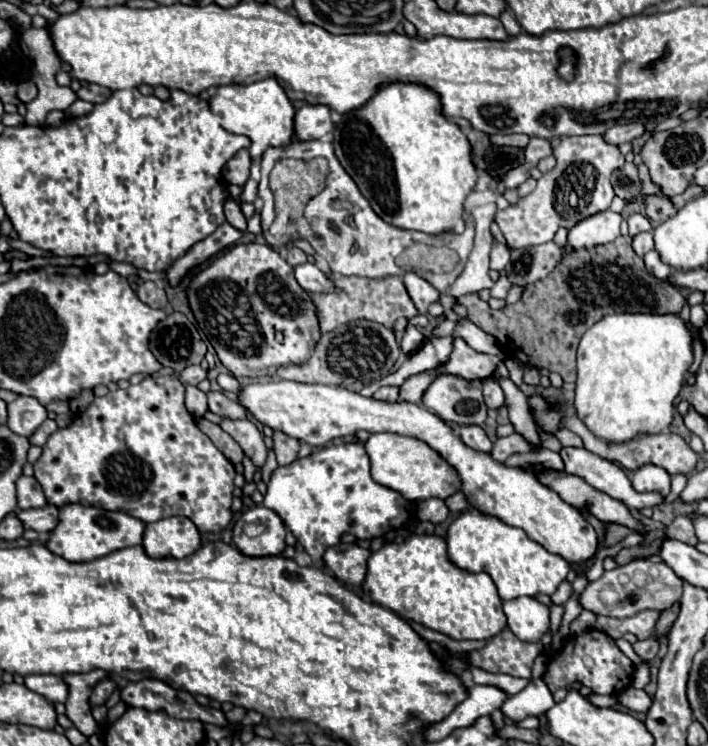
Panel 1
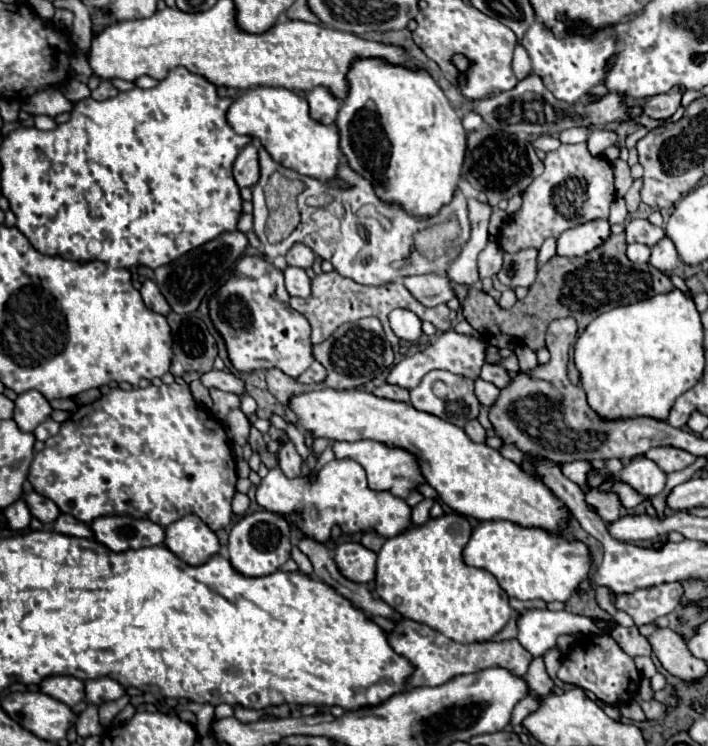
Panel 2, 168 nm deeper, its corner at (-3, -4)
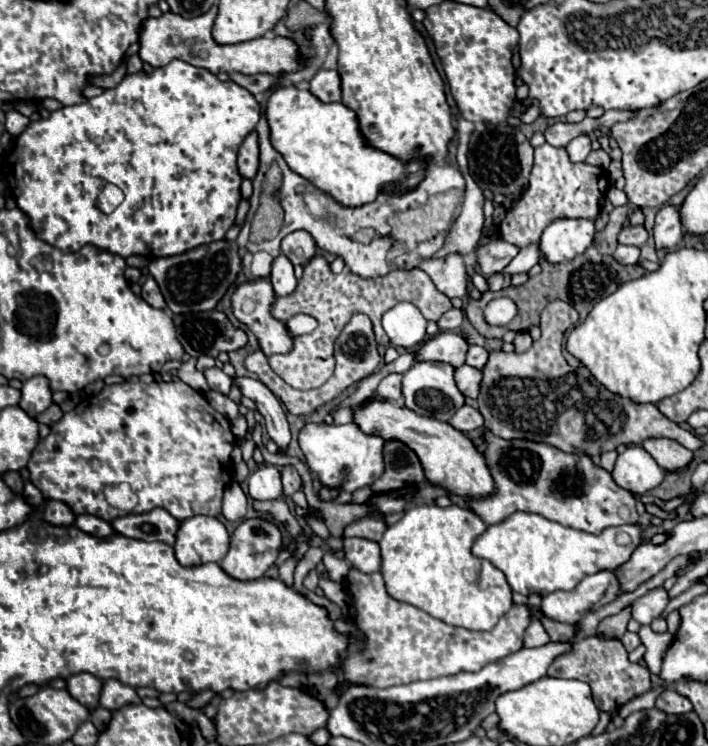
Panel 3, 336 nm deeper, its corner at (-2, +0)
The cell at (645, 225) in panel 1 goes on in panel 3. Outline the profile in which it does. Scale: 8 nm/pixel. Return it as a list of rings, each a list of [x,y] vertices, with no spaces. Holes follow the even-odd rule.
[[[624,226],[622,232],[618,234],[620,244],[632,244],[632,246],[642,246],[648,240],[648,232],[644,226]]]

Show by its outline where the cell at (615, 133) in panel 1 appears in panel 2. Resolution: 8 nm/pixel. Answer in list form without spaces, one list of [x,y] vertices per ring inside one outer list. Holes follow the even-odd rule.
[[[595,128],[587,140],[589,144],[589,152],[599,156],[603,154],[609,146],[615,146],[617,144],[617,134],[615,132],[609,132],[609,130],[603,130],[603,128]]]

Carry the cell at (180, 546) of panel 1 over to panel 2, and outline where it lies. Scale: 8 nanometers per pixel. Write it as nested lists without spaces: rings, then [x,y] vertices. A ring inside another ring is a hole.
[[[187,514],[165,528],[165,542],[173,554],[191,566],[203,564],[219,552],[219,540],[197,516]]]

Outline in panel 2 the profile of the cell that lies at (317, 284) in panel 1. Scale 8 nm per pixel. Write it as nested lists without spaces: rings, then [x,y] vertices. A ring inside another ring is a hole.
[[[289,266],[289,268],[285,270],[285,286],[287,286],[287,292],[289,292],[291,296],[309,298],[311,280],[309,280],[309,276],[305,274],[305,270]]]

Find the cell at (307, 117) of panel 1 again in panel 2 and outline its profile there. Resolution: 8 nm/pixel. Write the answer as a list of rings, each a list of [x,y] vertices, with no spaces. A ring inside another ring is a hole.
[[[315,88],[307,94],[307,102],[309,102],[309,114],[315,122],[321,122],[325,126],[329,124],[335,124],[335,118],[337,118],[337,112],[339,112],[339,106],[341,104],[327,88]]]

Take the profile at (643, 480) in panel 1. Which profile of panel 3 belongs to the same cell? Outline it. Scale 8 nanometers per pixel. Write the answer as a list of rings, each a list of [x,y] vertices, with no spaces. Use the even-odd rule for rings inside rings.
[[[628,446],[618,454],[612,478],[620,488],[640,496],[664,480],[664,470],[642,446]]]

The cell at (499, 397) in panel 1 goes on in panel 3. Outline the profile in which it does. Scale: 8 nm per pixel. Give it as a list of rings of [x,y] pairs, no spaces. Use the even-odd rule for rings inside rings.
[[[464,364],[464,366],[456,368],[456,386],[464,396],[476,398],[478,390],[480,390],[480,380],[482,380],[482,372],[476,370],[474,366]]]

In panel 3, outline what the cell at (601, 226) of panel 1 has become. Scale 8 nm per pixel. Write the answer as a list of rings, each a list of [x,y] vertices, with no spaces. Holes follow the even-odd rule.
[[[560,218],[556,222],[550,222],[540,236],[540,254],[552,264],[572,260],[592,244],[594,232],[596,230],[592,220]]]

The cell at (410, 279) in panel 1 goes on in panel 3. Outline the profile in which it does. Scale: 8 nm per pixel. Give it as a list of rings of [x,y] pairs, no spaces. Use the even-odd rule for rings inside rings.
[[[448,254],[444,258],[428,258],[418,264],[424,270],[434,286],[444,292],[448,298],[462,298],[468,290],[468,274],[462,254]]]

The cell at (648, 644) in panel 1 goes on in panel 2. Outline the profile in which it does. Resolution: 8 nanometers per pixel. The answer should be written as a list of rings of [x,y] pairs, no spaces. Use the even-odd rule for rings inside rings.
[[[617,626],[611,636],[615,638],[615,642],[623,648],[623,652],[627,652],[629,656],[651,656],[651,646],[647,642],[647,638],[643,638],[639,634],[637,628],[623,628]]]

